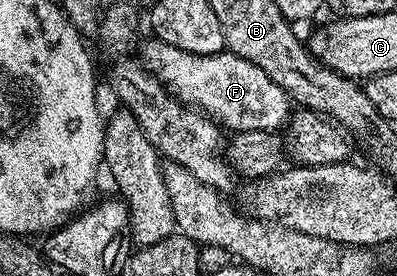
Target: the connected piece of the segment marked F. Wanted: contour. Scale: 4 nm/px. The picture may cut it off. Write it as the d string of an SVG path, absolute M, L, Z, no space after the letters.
M155 36L149 39L142 55L142 63L148 73L153 74L172 97L186 106L198 108L201 114L207 114L225 131L276 132L281 129L280 125L283 127L289 121L293 103L287 92L274 84L258 64L250 64L250 60L242 60L242 56L231 52L195 54L174 48L174 44L166 44Z

